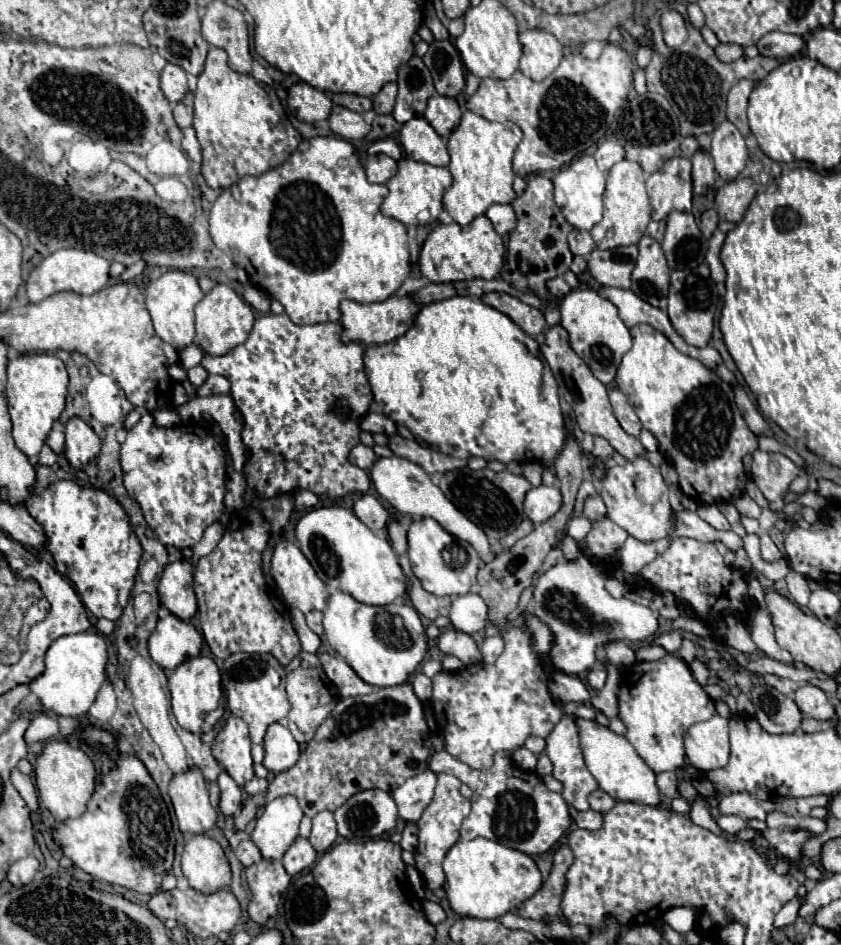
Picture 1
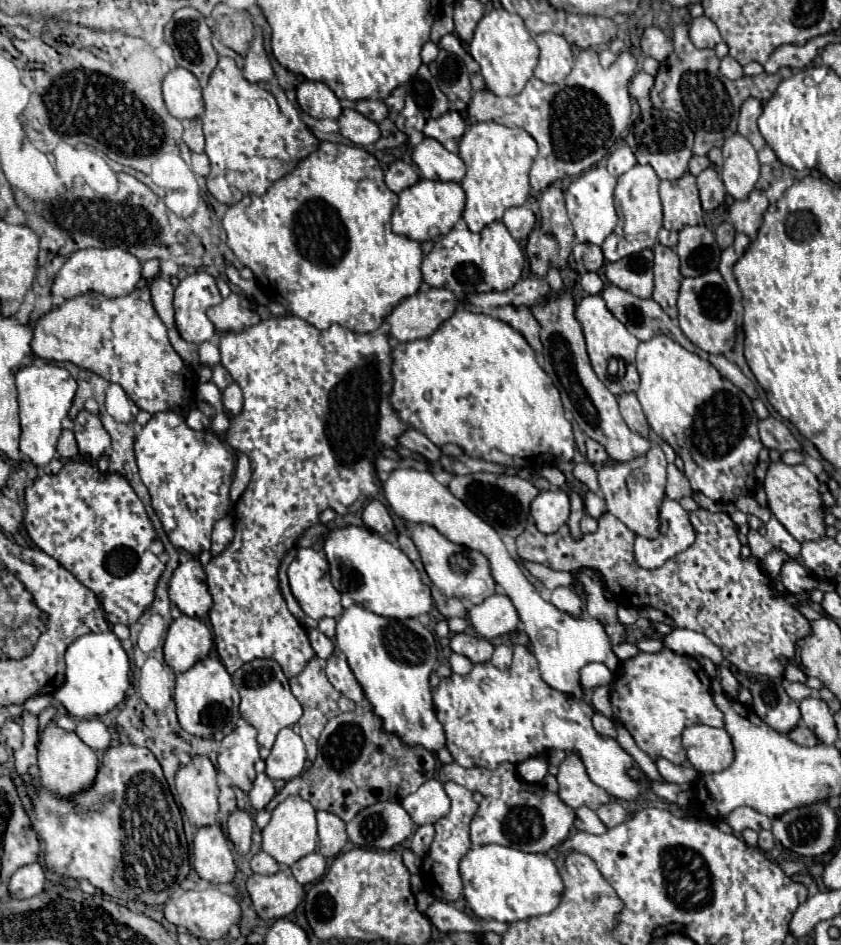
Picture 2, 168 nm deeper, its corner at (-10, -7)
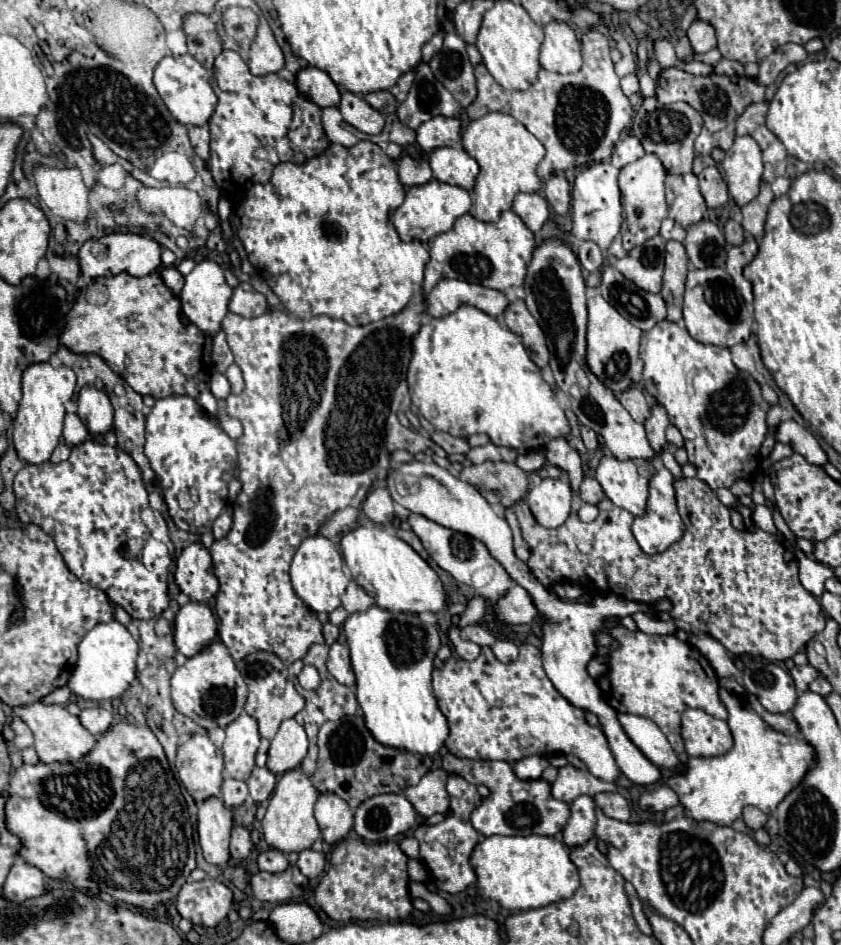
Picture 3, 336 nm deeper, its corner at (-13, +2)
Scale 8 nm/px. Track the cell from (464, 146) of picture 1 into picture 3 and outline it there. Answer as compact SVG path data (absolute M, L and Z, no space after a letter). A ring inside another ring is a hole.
M490 112L478 120L472 120L464 134L462 134L462 144L464 150L478 162L480 172L474 184L474 218L482 220L482 222L496 222L498 216L506 210L510 210L512 200L518 192L538 192L540 190L540 178L536 176L536 166L544 156L544 146L540 144L540 140L530 134L520 122L516 122L510 114L502 114L502 112Z

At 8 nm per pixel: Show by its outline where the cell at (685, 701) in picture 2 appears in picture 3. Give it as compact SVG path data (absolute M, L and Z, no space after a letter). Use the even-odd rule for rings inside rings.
M616 626L612 636L620 642L618 650L598 648L598 654L610 658L610 668L606 676L598 678L604 700L618 712L638 714L650 718L664 732L672 748L682 754L686 760L682 736L680 736L680 718L686 708L702 708L710 716L726 720L726 708L718 698L718 676L710 662L688 642L678 640L676 636L650 636L644 632L630 632L624 626Z

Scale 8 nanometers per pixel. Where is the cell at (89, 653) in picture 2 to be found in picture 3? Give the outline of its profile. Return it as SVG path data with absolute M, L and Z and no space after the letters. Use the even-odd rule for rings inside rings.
M110 620L106 624L98 624L88 630L78 644L78 662L68 680L68 688L76 696L94 702L120 698L136 678L136 656L138 644L120 622Z

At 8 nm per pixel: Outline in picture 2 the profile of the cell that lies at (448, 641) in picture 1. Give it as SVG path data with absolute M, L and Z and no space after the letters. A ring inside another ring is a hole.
M457 633L451 637L451 649L471 659L471 663L489 661L493 655L493 645L473 633Z

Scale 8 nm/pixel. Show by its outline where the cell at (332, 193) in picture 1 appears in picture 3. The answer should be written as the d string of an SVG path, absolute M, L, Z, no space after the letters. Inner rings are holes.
M360 140L356 142L354 146L346 148L346 146L340 146L340 144L330 144L326 148L326 152L306 160L304 164L292 164L292 162L284 162L284 164L278 164L274 168L274 174L272 178L266 182L266 184L254 184L248 192L246 192L246 198L244 202L240 204L240 208L236 210L238 218L240 218L240 226L238 226L238 238L244 246L244 250L248 252L248 260L250 264L262 274L262 278L266 278L268 286L274 290L274 294L282 300L284 308L288 310L288 314L292 314L294 318L302 318L302 320L308 320L312 316L318 316L318 314L324 314L324 316L330 316L330 318L338 318L338 320L344 320L352 326L358 326L358 324L370 324L370 322L378 322L386 316L392 316L392 314L398 314L412 298L414 292L418 292L422 288L422 280L424 280L424 266L428 262L428 250L424 248L422 242L418 240L412 240L412 242L402 242L394 224L388 220L388 210L396 210L402 202L404 202L404 194L406 194L406 188L402 186L402 182L398 180L398 174L396 174L396 166L394 162L382 152L382 148L374 142L368 142L368 140Z

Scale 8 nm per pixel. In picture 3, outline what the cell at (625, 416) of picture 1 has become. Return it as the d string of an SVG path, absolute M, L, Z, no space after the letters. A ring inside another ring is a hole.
M632 386L620 394L620 404L630 412L636 422L646 422L650 416L650 404L638 386Z

